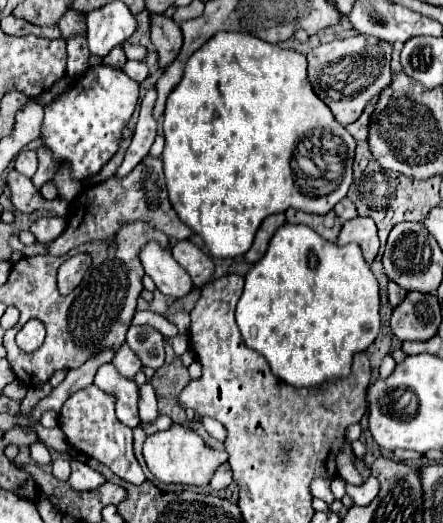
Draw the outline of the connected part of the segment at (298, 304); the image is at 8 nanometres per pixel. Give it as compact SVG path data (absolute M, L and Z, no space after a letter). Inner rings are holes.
M284 224L276 230L276 234L270 240L270 246L264 254L264 258L260 262L256 262L250 272L246 274L246 284L244 284L244 292L238 300L236 306L236 324L240 328L242 340L248 348L258 350L270 364L274 376L278 376L282 382L296 386L296 388L314 388L314 386L322 386L326 382L336 382L338 378L346 378L346 374L350 374L352 370L352 358L356 352L364 352L378 336L380 332L380 298L378 298L378 282L374 278L374 274L370 272L370 266L364 262L362 252L358 250L358 244L348 244L344 248L326 242L324 238L320 238L314 230L310 230L304 224Z

